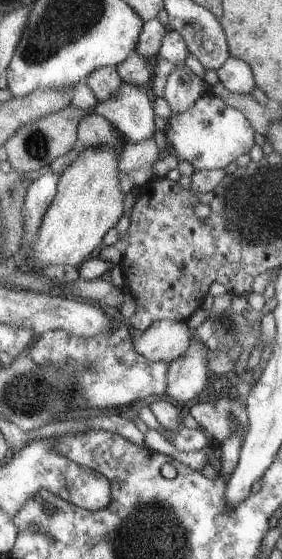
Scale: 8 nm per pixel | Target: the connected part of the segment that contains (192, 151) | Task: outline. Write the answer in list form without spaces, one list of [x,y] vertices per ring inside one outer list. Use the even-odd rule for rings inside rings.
[[[202,94],[192,107],[168,118],[166,131],[179,161],[186,161],[195,170],[224,168],[240,155],[249,153],[254,143],[255,128],[239,110],[224,103],[218,96]]]

